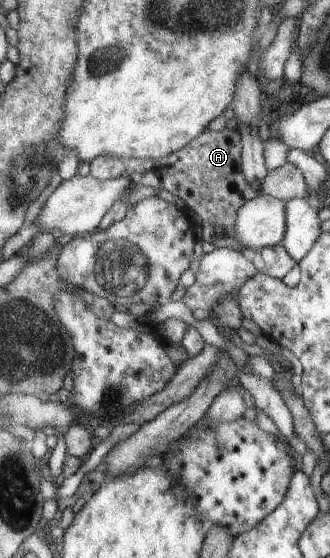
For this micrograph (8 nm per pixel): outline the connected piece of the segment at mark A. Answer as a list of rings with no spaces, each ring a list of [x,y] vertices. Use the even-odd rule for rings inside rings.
[[[238,129],[204,131],[196,135],[184,148],[159,159],[125,159],[125,173],[132,183],[165,189],[185,202],[185,209],[197,218],[201,242],[214,248],[228,248],[242,252],[234,234],[237,210],[259,194],[245,179],[241,169],[241,140]]]

